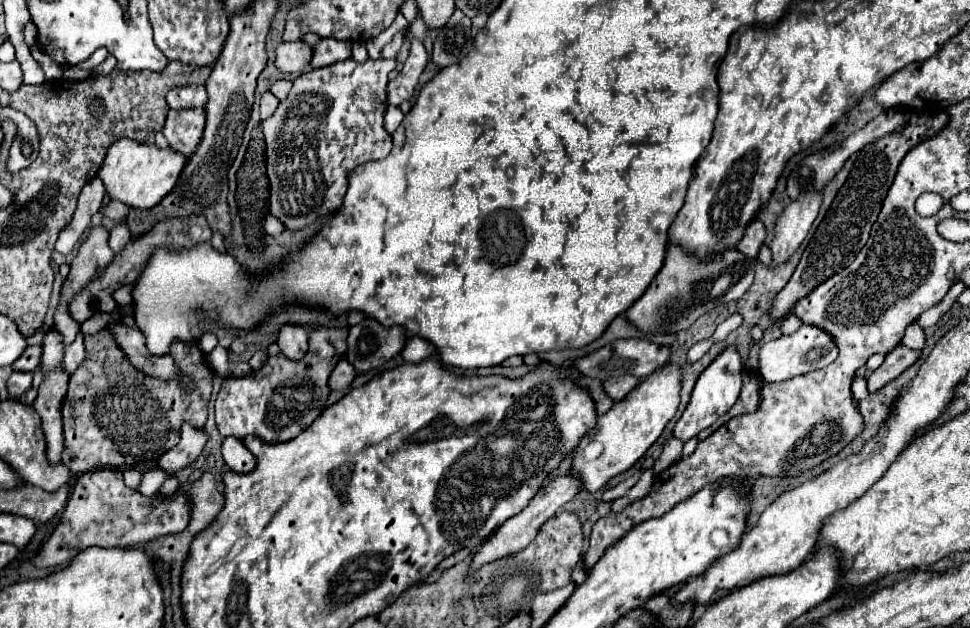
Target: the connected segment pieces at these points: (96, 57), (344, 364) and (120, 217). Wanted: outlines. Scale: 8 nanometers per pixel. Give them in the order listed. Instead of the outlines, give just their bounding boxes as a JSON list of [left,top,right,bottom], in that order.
[[76,47,108,70],[328,359,356,391],[102,201,130,221]]

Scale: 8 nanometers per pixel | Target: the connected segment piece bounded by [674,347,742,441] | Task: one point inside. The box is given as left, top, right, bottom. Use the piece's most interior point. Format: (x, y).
(717, 390)

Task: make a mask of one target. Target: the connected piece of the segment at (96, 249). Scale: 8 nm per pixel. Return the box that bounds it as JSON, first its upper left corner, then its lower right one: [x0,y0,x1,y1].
[62,227,114,301]

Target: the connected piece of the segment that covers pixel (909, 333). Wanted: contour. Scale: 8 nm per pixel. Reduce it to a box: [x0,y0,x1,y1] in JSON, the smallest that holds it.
[901,322,925,351]

